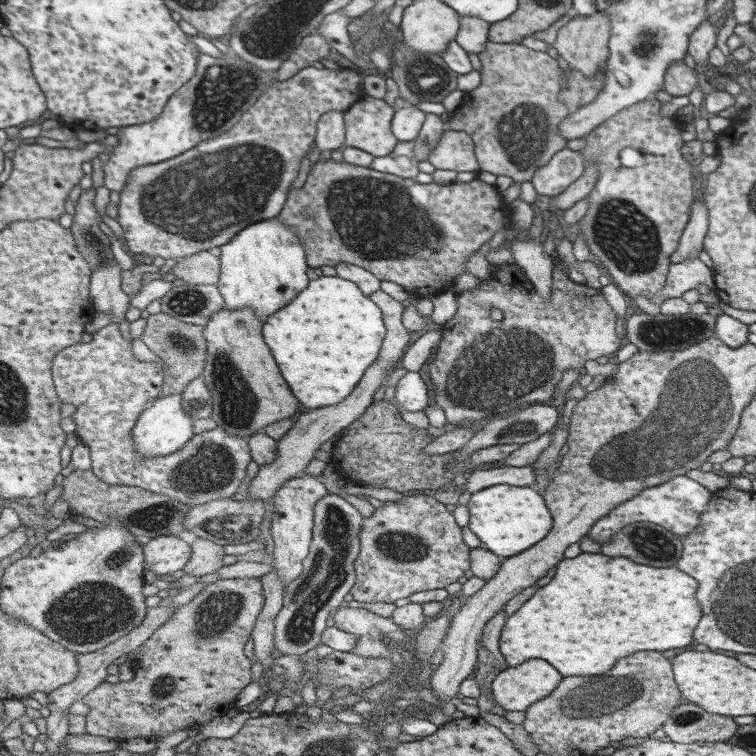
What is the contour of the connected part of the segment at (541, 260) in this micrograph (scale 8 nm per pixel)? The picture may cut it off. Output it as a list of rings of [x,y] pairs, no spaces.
[[[515,237],[515,240],[508,245],[512,253],[514,263],[518,265],[532,288],[543,298],[547,298],[551,292],[552,285],[552,259],[547,258],[541,250],[542,244],[533,240],[523,240],[522,237]]]

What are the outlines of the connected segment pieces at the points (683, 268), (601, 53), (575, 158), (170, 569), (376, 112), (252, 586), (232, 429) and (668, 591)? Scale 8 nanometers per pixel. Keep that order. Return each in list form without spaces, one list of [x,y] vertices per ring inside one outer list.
[[[685,259],[679,263],[671,263],[667,280],[663,288],[652,298],[647,298],[653,304],[659,305],[662,300],[667,298],[680,297],[683,292],[695,288],[697,284],[705,284],[708,288],[714,288],[714,276],[712,270],[697,259]]]
[[[599,11],[587,16],[572,16],[556,34],[553,48],[567,62],[568,66],[578,70],[584,77],[593,76],[601,64],[608,58],[608,38],[610,37],[610,18]]]
[[[570,149],[560,150],[547,166],[536,170],[530,179],[536,195],[553,198],[567,189],[584,171],[581,153]]]
[[[159,536],[146,541],[144,547],[146,563],[153,573],[173,574],[187,566],[193,548],[179,536]]]
[[[365,95],[344,111],[344,147],[358,148],[374,157],[385,156],[398,140],[391,131],[393,107]]]
[[[261,578],[218,579],[207,584],[193,600],[177,608],[175,620],[181,622],[181,628],[171,628],[168,620],[150,640],[145,640],[138,651],[140,660],[135,662],[136,675],[128,682],[117,682],[117,688],[111,688],[111,682],[103,682],[93,690],[84,703],[90,708],[86,717],[88,736],[115,740],[149,737],[159,739],[177,731],[191,727],[203,728],[213,719],[225,716],[233,707],[237,696],[245,686],[251,684],[253,672],[251,666],[255,660],[249,660],[245,654],[247,640],[252,638],[253,629],[266,603],[264,583]]]
[[[245,307],[245,310],[227,310],[223,308],[221,312],[213,314],[209,324],[205,326],[205,338],[208,342],[208,354],[205,360],[204,379],[213,393],[214,409],[211,418],[215,420],[217,426],[222,426],[229,434],[250,438],[255,433],[263,431],[263,428],[291,417],[297,410],[297,400],[291,396],[287,384],[283,382],[277,364],[273,362],[273,356],[269,352],[269,346],[263,338],[263,322],[259,316]]]
[[[579,554],[557,564],[557,572],[549,584],[539,588],[502,626],[498,650],[508,667],[515,667],[531,658],[547,660],[557,666],[563,678],[571,676],[599,676],[609,672],[617,658],[625,658],[639,650],[671,650],[683,648],[691,642],[691,632],[701,616],[699,604],[693,598],[695,582],[677,568],[649,568],[633,564],[627,558],[607,558],[603,554]]]

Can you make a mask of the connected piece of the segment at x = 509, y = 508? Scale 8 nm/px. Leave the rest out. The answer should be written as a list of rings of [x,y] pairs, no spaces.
[[[496,484],[471,493],[466,504],[469,520],[466,526],[483,544],[483,549],[499,556],[512,557],[545,538],[551,528],[551,516],[543,498],[527,486]]]

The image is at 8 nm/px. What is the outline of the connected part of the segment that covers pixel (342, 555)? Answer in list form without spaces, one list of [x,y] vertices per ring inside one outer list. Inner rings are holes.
[[[336,493],[326,494],[321,497],[313,509],[313,524],[312,524],[312,542],[311,548],[308,550],[308,556],[304,558],[303,569],[300,572],[299,577],[295,577],[284,587],[284,600],[282,601],[282,607],[274,618],[274,633],[273,633],[273,649],[281,653],[283,656],[297,655],[300,656],[307,652],[307,650],[317,650],[317,646],[322,644],[322,633],[329,626],[333,626],[333,614],[337,612],[342,606],[346,606],[346,603],[350,601],[350,594],[352,594],[353,585],[356,582],[356,573],[354,561],[359,556],[360,541],[359,534],[361,532],[361,525],[364,522],[365,514],[361,514],[361,510],[357,510],[357,506],[353,506],[353,502],[345,501],[345,498],[338,496]]]

